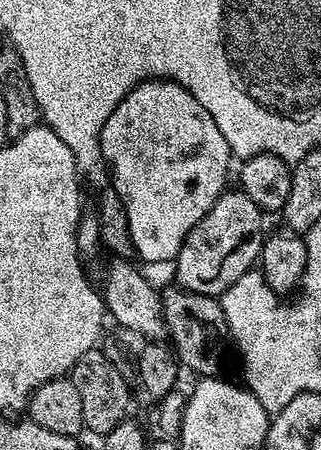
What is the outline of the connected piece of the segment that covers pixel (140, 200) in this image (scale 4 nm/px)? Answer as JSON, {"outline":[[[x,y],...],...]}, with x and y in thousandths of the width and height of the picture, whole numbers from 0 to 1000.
{"outline":[[[495,173],[445,178],[383,218],[374,236],[361,236],[361,244],[349,244],[349,256],[336,262],[336,271],[324,271],[318,291],[318,356],[327,362],[343,362],[340,407],[361,422],[361,431],[374,431],[374,449],[386,449],[386,467],[399,467],[399,511],[411,520],[411,547],[427,576],[433,580],[458,578],[467,587],[505,587],[514,578],[517,584],[539,580],[542,571],[555,567],[573,529],[586,529],[598,502],[611,502],[611,493],[623,493],[623,484],[636,484],[636,476],[648,476],[648,467],[660,467],[660,458],[692,433],[707,416],[704,380],[717,373],[723,340],[698,298],[685,298],[685,280],[673,280],[673,271],[660,271],[660,253],[632,247],[623,227],[611,227],[611,218],[598,218],[598,209],[586,209],[586,200],[573,200],[573,191],[539,187],[533,178]]]}

